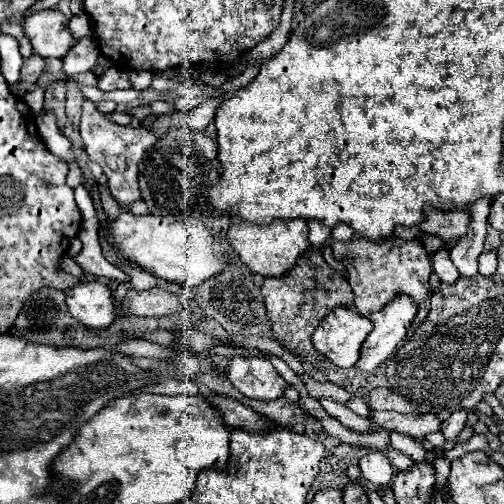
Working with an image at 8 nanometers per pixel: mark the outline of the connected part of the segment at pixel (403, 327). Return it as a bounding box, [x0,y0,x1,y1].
[356,295,418,373]

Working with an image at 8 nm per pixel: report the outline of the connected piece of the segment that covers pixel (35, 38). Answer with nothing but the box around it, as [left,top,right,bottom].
[24,9,74,59]

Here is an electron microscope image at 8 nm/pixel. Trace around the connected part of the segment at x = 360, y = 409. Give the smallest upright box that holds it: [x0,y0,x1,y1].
[346,395,370,417]

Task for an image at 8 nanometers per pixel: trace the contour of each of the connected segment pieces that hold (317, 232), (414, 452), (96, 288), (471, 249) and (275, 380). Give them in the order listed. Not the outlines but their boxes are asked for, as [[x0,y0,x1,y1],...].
[[308,221,330,247],[390,431,426,461],[66,281,116,329],[450,199,490,277],[228,357,290,401]]

